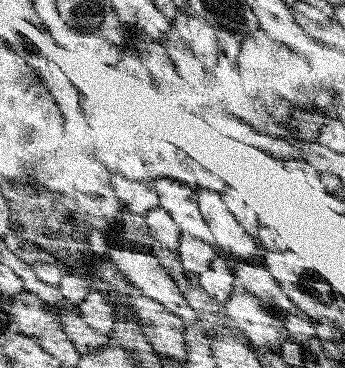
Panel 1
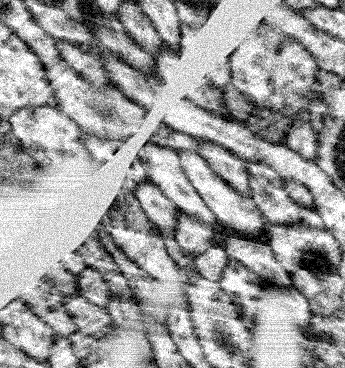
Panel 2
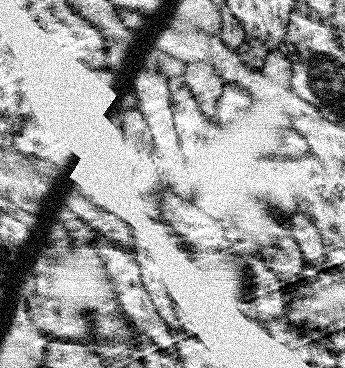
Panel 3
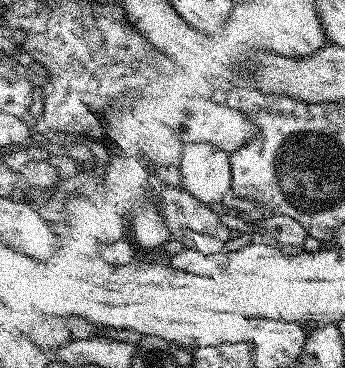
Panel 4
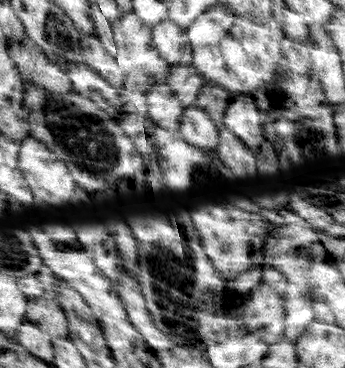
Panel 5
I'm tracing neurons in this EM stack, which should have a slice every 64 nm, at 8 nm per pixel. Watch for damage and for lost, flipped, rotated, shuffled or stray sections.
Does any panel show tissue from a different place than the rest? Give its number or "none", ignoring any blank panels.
4

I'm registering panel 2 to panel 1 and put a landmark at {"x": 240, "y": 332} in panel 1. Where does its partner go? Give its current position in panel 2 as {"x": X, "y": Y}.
{"x": 225, "y": 304}

